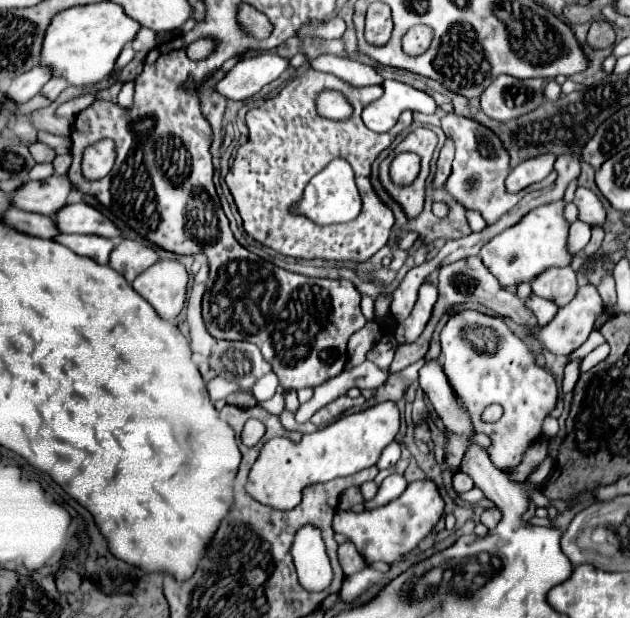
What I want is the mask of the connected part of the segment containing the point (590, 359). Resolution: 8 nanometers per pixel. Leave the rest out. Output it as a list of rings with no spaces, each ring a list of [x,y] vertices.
[[[607,343],[599,345],[597,349],[593,349],[593,351],[591,351],[583,361],[581,361],[581,365],[579,365],[579,373],[589,371],[589,367],[593,367],[595,363],[601,363],[607,355],[609,355],[609,345],[607,345]]]

